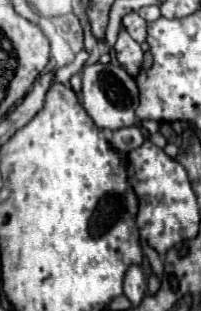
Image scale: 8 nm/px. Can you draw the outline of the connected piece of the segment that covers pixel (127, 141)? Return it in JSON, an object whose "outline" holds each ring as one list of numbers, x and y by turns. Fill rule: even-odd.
{"outline":[[128,126,112,132,110,142,114,142,116,150,122,150,122,154,128,154,130,150,136,150,144,142,144,134,138,126]]}

